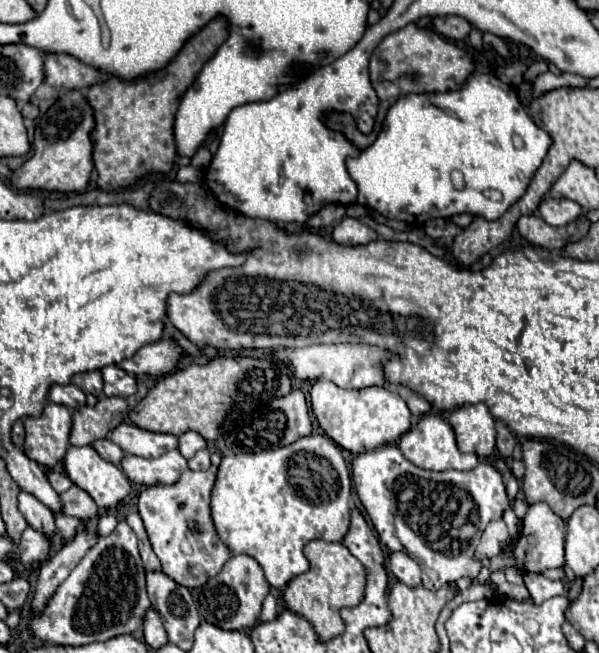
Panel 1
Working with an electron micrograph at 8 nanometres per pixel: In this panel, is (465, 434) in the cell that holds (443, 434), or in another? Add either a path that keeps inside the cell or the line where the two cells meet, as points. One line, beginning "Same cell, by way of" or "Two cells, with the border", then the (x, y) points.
Two cells, with the border (446, 416), (447, 421), (454, 429), (458, 448), (462, 452), (476, 454), (480, 460)

